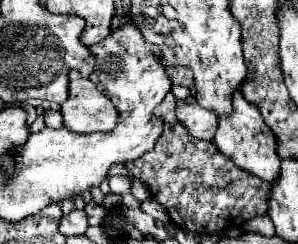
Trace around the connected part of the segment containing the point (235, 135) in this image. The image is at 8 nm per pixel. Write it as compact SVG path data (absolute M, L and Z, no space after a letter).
M235 93L233 97L233 113L227 115L227 117L221 117L219 119L219 129L213 137L213 143L219 147L219 151L223 155L227 155L229 159L235 161L235 165L267 183L273 183L277 181L277 175L279 175L279 165L281 165L281 159L277 155L277 141L275 141L275 135L271 133L271 129L265 125L259 109L245 101L241 93Z

